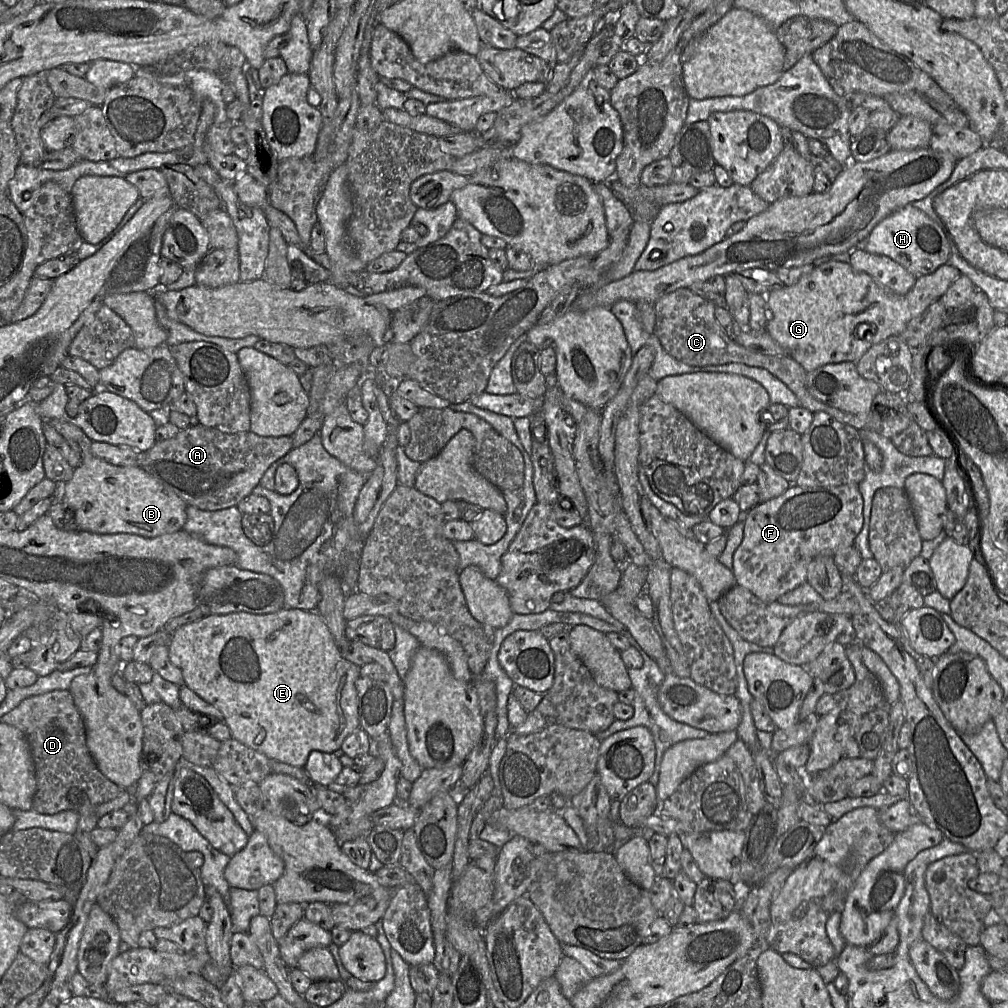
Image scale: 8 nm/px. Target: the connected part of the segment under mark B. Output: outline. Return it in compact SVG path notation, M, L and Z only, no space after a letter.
M89 440L89 445L85 447L80 447L81 451L81 462L78 467L75 468L72 478L64 483L58 484L61 489L61 501L72 511L75 522L78 525L78 528L82 531L88 531L97 534L118 534L118 533L129 533L143 536L146 538L154 538L164 534L170 534L183 530L183 527L187 521L187 503L176 495L173 491L167 489L163 486L157 479L152 477L146 470L141 466L116 466L107 461L94 456L91 453L91 444L93 441Z

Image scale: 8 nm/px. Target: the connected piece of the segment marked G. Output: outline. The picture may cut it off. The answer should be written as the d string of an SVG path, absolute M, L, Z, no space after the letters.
M828 261L814 267L794 285L770 291L766 295L766 331L807 373L826 364L856 363L872 346L890 336L900 336L908 323L939 300L960 275L956 267L943 264L933 273L916 278L908 293L895 295L883 289L868 274L854 270L849 263Z

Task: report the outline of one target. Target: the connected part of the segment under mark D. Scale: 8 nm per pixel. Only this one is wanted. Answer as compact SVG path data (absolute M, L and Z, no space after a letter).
M54 690L45 694L24 699L17 707L2 717L2 722L21 730L29 743L35 766L36 791L33 797L32 810L40 814L53 815L66 810L79 814L75 840L93 859L99 847L92 841L91 832L97 828L98 816L96 808L102 803L120 796L125 789L109 780L97 767L86 744L86 728L84 720L76 707L68 690Z

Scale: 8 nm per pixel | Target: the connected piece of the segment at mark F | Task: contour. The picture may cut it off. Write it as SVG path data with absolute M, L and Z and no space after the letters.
M791 484L791 487L787 489L782 495L762 502L748 510L743 512L745 514L744 519L744 537L736 549L733 555L733 567L732 572L735 576L737 585L740 585L749 591L751 591L755 596L764 602L774 602L777 599L794 590L801 584L807 581L807 568L810 562L817 556L820 555L833 555L839 550L846 547L854 546L854 540L860 533L863 527L863 497L859 491L858 484L847 484L835 487L801 487L797 484Z

